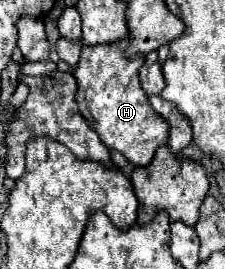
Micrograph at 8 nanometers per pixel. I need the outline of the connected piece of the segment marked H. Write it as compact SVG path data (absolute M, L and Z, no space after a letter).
M128 38L114 44L82 46L80 62L74 70L78 82L76 102L88 126L98 132L108 148L122 152L134 166L148 166L154 152L168 142L168 122L148 106L148 96L138 82L138 70L144 64L144 56L136 54L136 58L126 58L126 48Z

